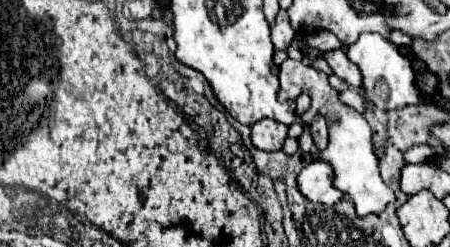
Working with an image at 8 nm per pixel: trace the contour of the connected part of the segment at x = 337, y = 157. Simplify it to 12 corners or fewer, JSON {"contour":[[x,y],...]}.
{"contour":[[280,64],[280,100],[312,98],[330,142],[334,186],[358,216],[382,212],[394,192],[382,182],[372,130],[340,102],[324,72]]}

